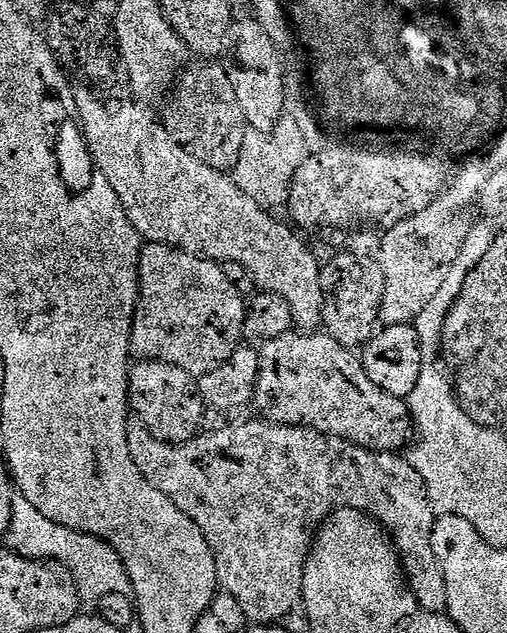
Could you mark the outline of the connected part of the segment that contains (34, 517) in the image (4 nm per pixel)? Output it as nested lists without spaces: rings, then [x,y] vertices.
[[[23,507],[16,516],[16,532],[18,528],[18,544],[16,551],[22,556],[32,556],[40,560],[55,560],[60,562],[72,574],[76,582],[79,593],[83,597],[91,596],[91,601],[97,602],[102,596],[113,592],[129,593],[130,576],[126,573],[126,567],[122,565],[122,559],[116,554],[116,550],[107,540],[100,539],[99,536],[90,536],[87,532],[77,532],[63,524],[56,524],[53,520],[48,520],[41,516],[35,508]]]

